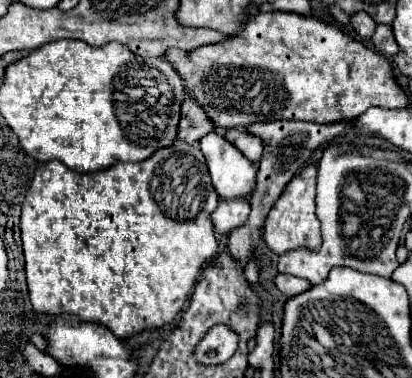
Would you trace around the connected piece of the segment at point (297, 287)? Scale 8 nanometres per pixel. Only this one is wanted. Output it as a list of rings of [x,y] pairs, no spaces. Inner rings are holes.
[[[282,273],[276,275],[274,283],[276,283],[276,287],[278,287],[286,297],[296,297],[298,293],[308,291],[308,289],[312,287],[306,279],[298,279],[298,277],[294,277],[294,275],[282,275]]]

